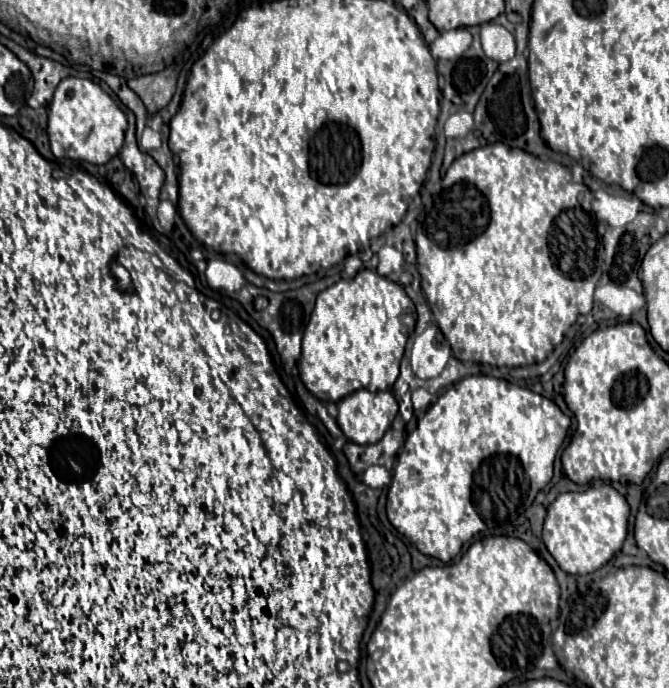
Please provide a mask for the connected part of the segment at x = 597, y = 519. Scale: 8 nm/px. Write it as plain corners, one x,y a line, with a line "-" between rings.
610,485
590,487
582,493
560,493
548,507
542,541
562,571
586,575
606,565
622,549
628,531
630,507

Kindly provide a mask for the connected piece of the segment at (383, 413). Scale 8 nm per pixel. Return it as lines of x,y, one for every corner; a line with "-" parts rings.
360,389
338,401
338,425
348,441
372,445
382,439
392,419
398,413
398,403
390,391
370,393

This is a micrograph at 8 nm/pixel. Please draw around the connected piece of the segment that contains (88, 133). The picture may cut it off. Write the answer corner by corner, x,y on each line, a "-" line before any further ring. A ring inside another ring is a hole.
68,77
60,81
60,87
56,87
54,99
48,107
48,137
54,157
70,157
104,165
120,153
126,127
128,123
124,111
98,83
90,79

